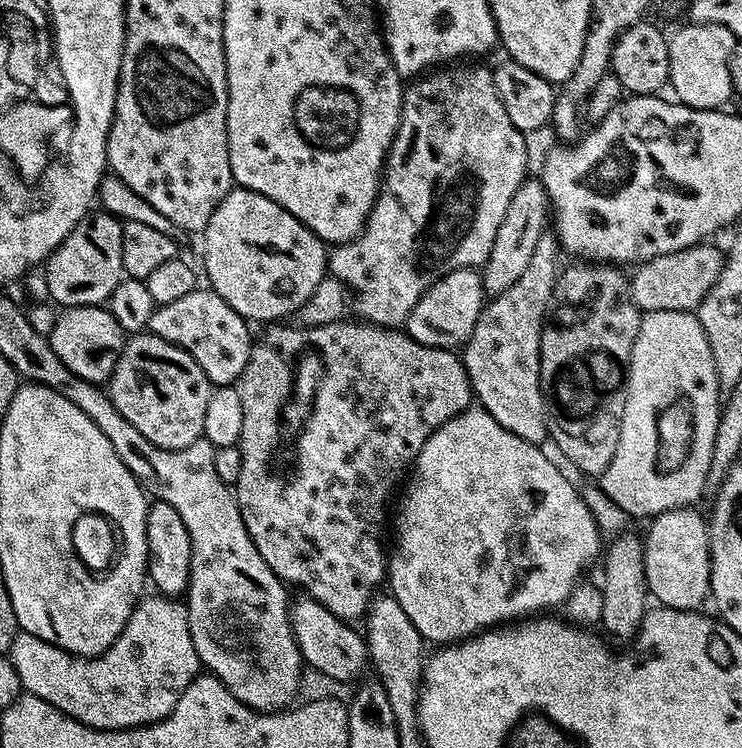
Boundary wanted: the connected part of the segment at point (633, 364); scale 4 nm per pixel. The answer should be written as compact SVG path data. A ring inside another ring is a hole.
M692 312L647 313L641 319L640 333L628 356L624 407L628 416L644 416L644 424L652 428L652 396L676 396L676 392L688 392L692 400L684 400L680 408L672 408L660 420L660 440L664 440L664 446L663 452L658 452L659 469L663 476L676 476L688 464L688 472L706 483L714 436L718 434L722 389L704 327L700 325L699 315Z

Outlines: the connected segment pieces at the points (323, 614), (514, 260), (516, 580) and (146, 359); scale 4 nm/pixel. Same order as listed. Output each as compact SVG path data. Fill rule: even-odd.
M300 594L291 601L292 633L300 647L300 657L305 665L316 672L321 672L328 680L337 680L340 684L351 685L359 681L369 671L370 661L368 644L365 637L355 632L347 620L340 620L326 606L319 604L307 594Z
M539 178L525 179L523 184L514 190L514 198L510 198L510 210L506 210L506 218L502 218L502 226L498 226L498 234L494 234L494 246L488 255L488 261L482 266L484 290L488 294L499 294L506 291L518 278L522 278L526 266L530 266L530 258L534 255L534 246L538 246L538 238L546 230L550 220L550 205L544 184Z
M469 406L465 412L459 412L450 422L446 422L438 430L430 434L430 438L416 455L406 480L400 500L400 513L395 513L396 545L391 545L390 555L387 557L388 570L386 584L391 596L402 606L410 621L417 627L418 634L425 641L436 646L452 646L470 636L477 636L479 632L486 632L490 628L507 625L509 622L519 622L525 618L535 617L537 614L547 613L548 608L559 609L568 595L581 583L584 571L592 562L599 559L602 552L600 540L602 533L597 526L590 510L588 510L581 495L581 491L568 480L567 476L544 453L543 447L526 442L518 438L518 434L510 434L485 408Z
M141 330L125 339L106 391L118 414L138 434L154 442L154 446L178 450L203 437L206 402L210 402L213 387L202 366L184 348Z

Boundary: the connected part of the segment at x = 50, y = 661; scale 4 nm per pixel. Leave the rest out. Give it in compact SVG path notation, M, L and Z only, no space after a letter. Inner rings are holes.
M148 594L141 599L120 637L100 656L75 656L34 634L17 631L7 657L14 662L14 670L18 670L27 695L42 698L42 702L50 702L62 714L103 732L141 728L166 719L174 706L178 706L178 698L182 698L186 686L202 672L194 638L190 638L187 607L179 599L159 594Z

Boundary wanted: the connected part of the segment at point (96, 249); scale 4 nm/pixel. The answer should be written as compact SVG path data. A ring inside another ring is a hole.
M103 210L89 211L87 216L66 234L66 238L52 251L42 271L49 284L49 297L61 309L74 306L101 306L111 301L114 290L125 279L122 266L122 221Z

